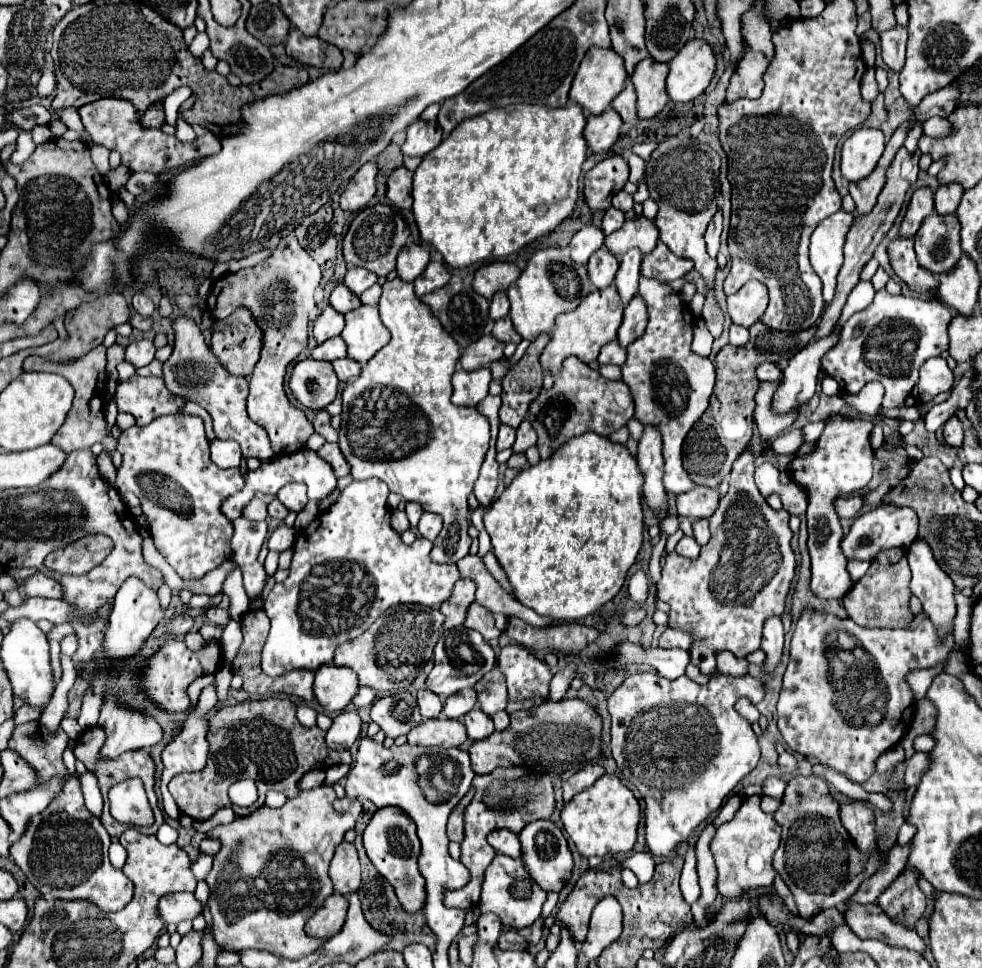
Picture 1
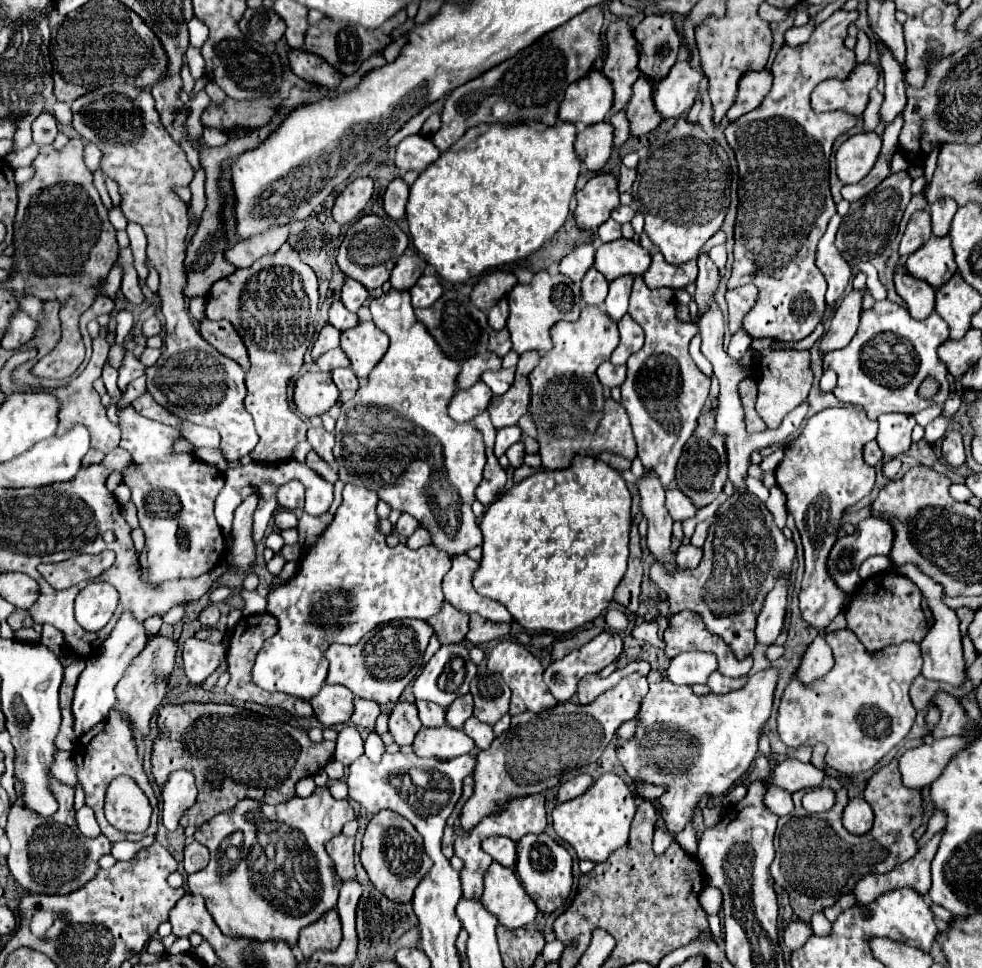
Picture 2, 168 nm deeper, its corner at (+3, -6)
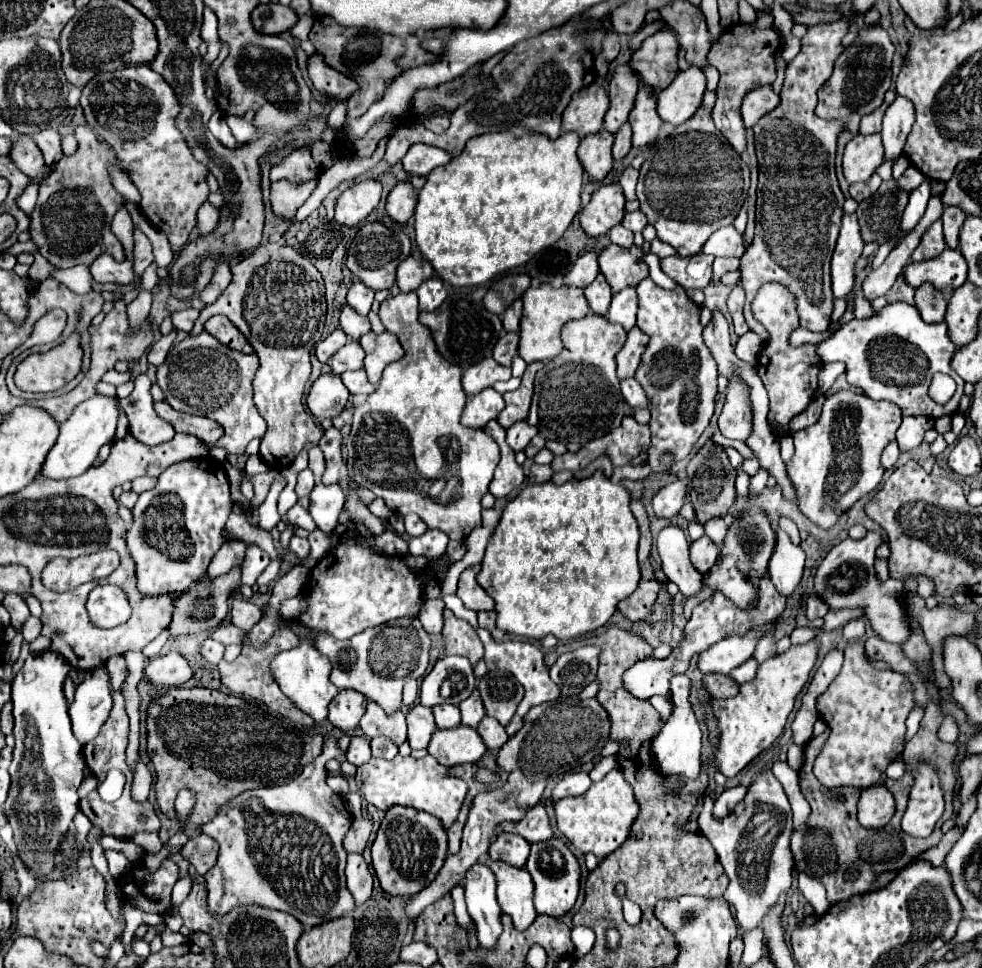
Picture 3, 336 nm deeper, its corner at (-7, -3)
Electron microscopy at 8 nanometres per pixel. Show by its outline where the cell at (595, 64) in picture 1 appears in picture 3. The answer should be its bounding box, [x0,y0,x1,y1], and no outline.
[563,85,609,137]

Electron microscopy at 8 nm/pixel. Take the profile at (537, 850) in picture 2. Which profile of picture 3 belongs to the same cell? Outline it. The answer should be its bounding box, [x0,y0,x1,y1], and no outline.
[527,839,579,917]

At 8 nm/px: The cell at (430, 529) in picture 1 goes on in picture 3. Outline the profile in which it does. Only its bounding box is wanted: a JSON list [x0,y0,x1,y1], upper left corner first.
[409,529,449,559]

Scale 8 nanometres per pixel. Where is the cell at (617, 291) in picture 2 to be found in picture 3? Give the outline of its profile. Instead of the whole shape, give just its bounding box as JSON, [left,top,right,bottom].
[607,289,637,331]

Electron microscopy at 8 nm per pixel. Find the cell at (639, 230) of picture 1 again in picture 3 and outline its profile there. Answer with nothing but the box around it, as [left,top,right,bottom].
[599,245,649,293]

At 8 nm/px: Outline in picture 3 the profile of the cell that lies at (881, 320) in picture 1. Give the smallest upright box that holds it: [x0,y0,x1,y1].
[817,301,965,419]

